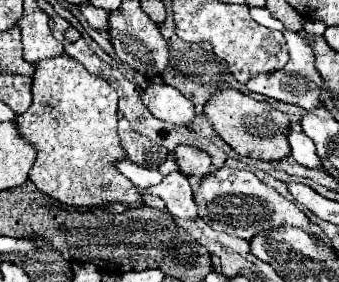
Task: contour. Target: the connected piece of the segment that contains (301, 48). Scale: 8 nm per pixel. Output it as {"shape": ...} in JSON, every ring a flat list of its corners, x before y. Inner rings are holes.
{"shape":[[286,29,284,37,286,37,286,43,288,43,288,53,290,53,288,65,284,69,272,73,272,75,256,75,256,77,252,77,246,83,246,87,252,93,260,93,260,95,284,101,284,103,300,105,306,111,314,111,320,105,320,83,322,83,318,71,314,69,314,53,312,53,310,45,304,41,304,37,300,33,294,33,294,31]]}

